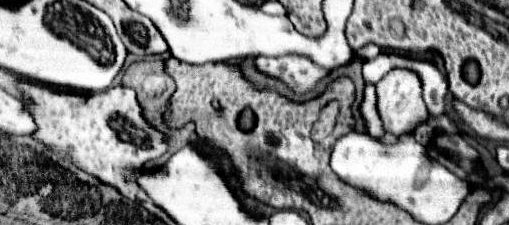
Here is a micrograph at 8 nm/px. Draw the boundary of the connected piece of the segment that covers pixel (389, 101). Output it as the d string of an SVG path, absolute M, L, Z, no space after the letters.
M395 68L389 72L381 84L377 84L377 98L377 108L389 134L401 136L401 132L413 132L415 126L429 116L421 98L419 76L411 70Z

